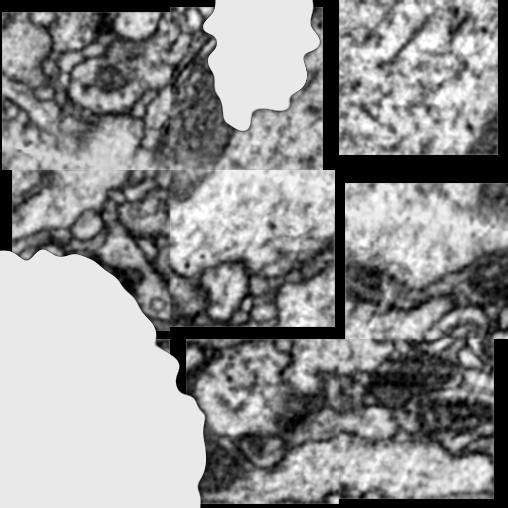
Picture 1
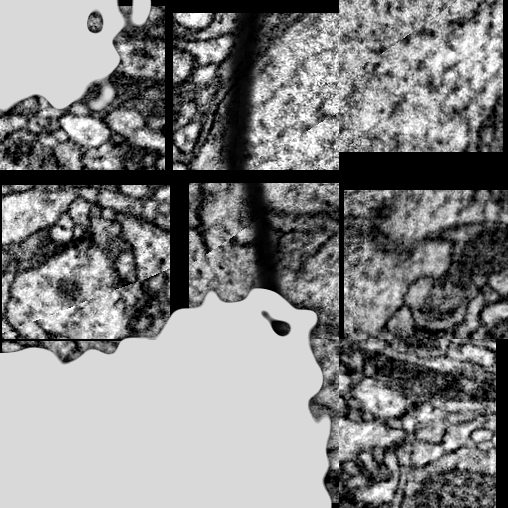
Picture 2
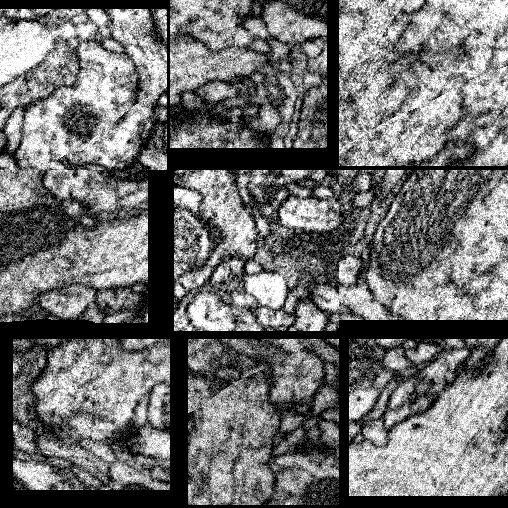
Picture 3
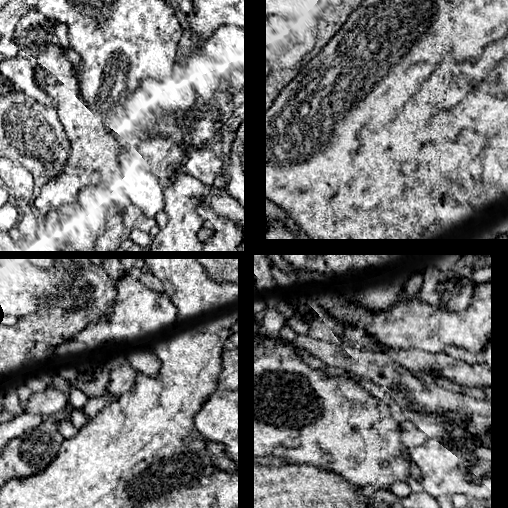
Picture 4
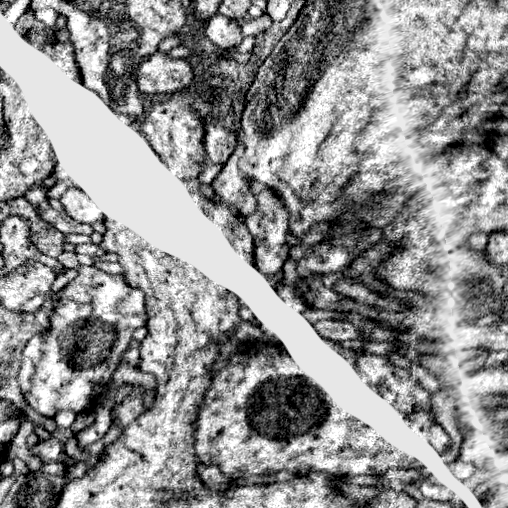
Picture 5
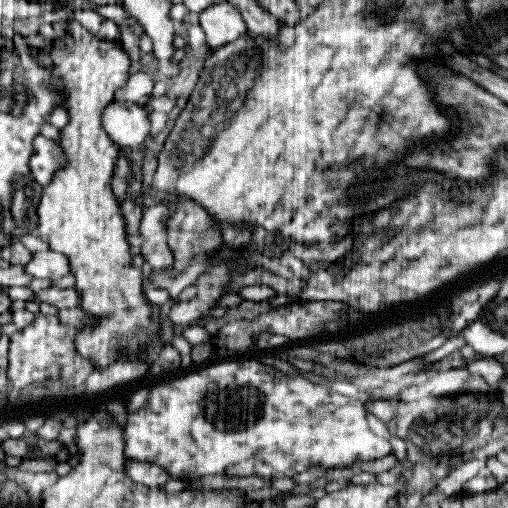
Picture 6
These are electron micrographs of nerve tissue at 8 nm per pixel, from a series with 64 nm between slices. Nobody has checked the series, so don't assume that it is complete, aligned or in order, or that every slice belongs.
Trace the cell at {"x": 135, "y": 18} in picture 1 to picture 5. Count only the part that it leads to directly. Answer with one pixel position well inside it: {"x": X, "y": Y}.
{"x": 225, "y": 32}

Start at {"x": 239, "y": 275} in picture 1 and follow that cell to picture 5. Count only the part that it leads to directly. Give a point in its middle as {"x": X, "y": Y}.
{"x": 269, "y": 226}

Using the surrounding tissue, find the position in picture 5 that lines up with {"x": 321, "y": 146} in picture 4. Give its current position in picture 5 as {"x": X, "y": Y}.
{"x": 295, "y": 120}

